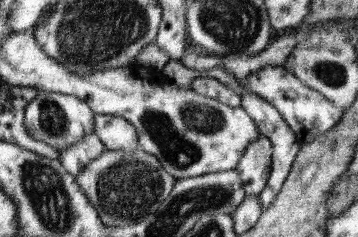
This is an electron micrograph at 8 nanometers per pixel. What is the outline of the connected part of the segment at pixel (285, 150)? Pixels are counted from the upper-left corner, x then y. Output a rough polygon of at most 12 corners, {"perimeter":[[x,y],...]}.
{"perimeter":[[242,85],[241,106],[273,145],[262,210],[281,191],[302,142],[281,112]]}

